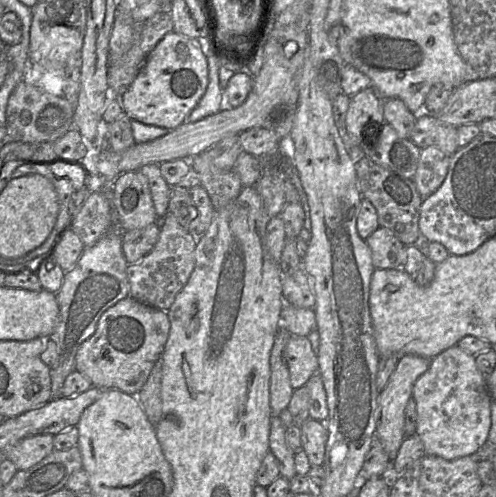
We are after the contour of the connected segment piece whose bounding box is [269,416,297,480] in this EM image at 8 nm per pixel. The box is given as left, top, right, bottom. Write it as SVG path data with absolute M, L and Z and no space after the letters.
M272 416L270 437L269 437L269 451L275 456L280 476L290 480L297 473L295 470L294 456L295 453L288 447L285 440L285 432L288 427L285 427L279 416Z

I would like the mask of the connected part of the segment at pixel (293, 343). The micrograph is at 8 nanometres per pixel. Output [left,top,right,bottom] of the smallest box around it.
[285,335,318,389]

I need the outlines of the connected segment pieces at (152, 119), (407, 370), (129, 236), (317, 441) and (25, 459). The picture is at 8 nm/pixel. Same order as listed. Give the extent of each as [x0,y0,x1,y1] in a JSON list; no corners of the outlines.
[[119,31,208,130],[375,354,431,462],[122,222,160,264],[300,418,328,467],[3,434,54,470]]

